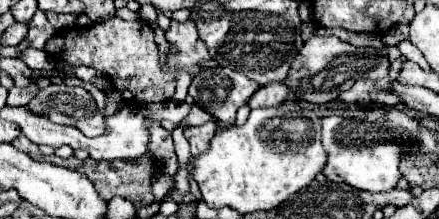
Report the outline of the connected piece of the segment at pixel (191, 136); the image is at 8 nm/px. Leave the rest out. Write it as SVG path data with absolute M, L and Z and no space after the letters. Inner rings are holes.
M211 121L211 123L203 123L203 125L199 125L199 127L185 127L185 129L183 129L187 141L191 143L191 155L193 155L193 157L197 157L199 153L207 151L207 145L209 145L209 141L213 139L215 131L217 131L217 125L215 125L213 121Z

